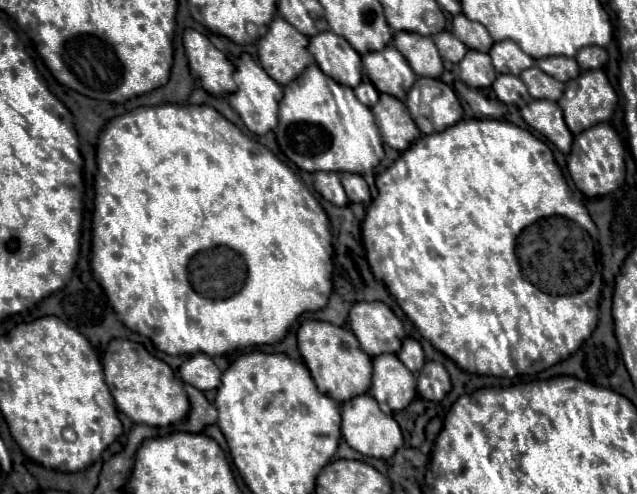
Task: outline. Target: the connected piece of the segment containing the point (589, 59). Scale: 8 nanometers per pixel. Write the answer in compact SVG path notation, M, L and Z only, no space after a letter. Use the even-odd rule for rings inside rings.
M586 47L576 55L576 61L578 61L582 71L602 69L606 65L606 61L608 61L608 53L604 49L600 49L600 47Z

